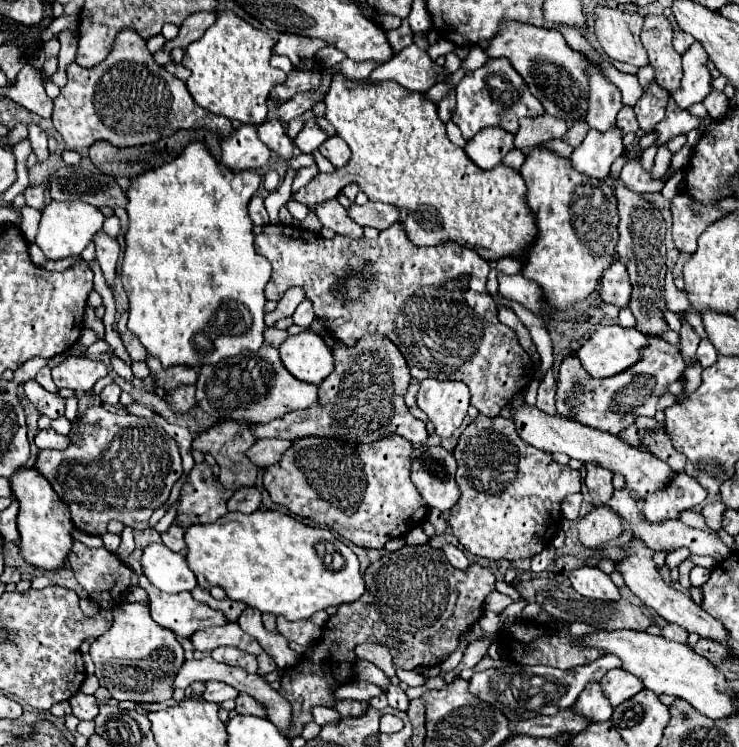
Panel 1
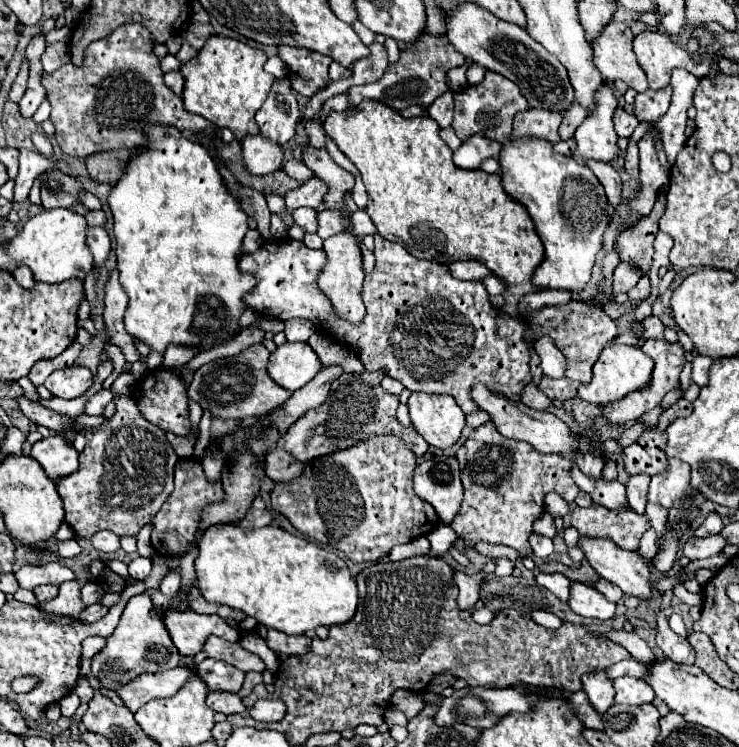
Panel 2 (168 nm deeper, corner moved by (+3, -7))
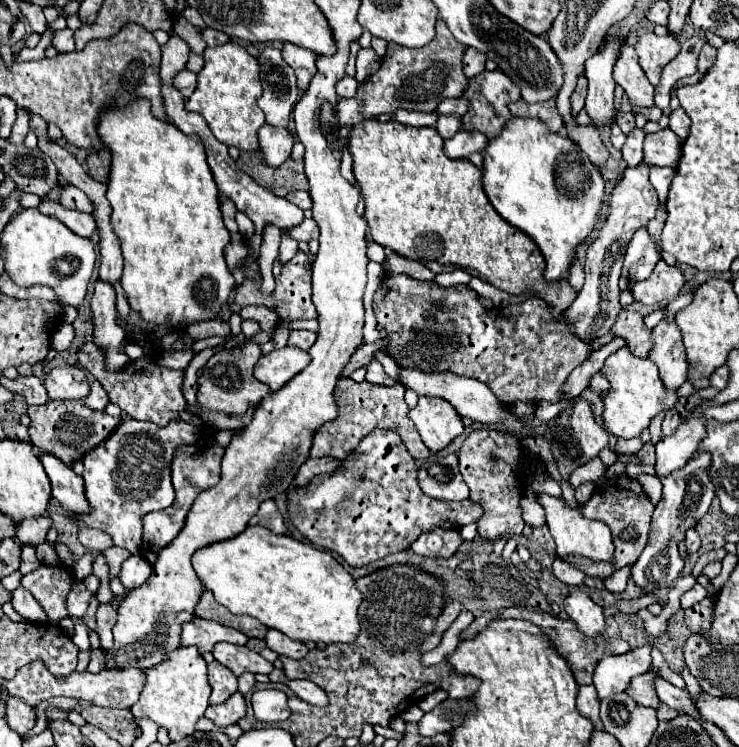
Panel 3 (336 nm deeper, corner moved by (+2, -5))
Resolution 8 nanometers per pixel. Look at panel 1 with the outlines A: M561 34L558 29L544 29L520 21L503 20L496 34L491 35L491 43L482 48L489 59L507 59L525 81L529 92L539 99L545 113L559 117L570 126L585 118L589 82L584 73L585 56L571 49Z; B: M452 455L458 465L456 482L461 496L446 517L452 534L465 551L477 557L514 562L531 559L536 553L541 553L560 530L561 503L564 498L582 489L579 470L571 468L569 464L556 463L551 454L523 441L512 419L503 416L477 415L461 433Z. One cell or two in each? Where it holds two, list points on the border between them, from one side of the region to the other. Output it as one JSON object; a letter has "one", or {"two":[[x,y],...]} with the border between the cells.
{"A":"one","B":"one"}

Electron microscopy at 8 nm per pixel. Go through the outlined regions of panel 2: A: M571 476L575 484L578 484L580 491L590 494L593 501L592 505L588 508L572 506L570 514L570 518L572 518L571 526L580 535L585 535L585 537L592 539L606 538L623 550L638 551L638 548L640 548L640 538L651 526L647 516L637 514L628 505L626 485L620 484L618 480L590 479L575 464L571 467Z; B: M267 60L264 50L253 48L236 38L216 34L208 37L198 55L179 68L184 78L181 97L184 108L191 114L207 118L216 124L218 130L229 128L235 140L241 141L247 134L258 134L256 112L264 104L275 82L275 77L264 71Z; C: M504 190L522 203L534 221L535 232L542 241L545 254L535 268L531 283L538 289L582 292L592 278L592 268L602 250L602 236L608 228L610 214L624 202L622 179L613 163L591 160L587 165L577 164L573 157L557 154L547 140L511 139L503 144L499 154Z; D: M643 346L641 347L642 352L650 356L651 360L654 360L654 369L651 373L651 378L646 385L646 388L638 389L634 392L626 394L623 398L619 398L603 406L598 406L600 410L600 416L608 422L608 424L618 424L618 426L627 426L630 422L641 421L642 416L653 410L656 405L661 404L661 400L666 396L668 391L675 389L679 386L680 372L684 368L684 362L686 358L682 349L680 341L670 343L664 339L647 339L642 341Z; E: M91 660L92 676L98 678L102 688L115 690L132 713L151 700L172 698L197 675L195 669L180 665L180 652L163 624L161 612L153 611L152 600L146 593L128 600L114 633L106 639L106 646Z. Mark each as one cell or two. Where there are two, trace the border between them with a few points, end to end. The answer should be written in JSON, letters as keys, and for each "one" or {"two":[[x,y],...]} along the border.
{"A":{"two":[[593,503],[598,503],[613,510],[630,509]]},"B":"one","C":{"two":[[587,165],[603,188],[610,213]]},"D":"one","E":{"two":[[179,665],[169,670],[144,672],[115,690]]}}

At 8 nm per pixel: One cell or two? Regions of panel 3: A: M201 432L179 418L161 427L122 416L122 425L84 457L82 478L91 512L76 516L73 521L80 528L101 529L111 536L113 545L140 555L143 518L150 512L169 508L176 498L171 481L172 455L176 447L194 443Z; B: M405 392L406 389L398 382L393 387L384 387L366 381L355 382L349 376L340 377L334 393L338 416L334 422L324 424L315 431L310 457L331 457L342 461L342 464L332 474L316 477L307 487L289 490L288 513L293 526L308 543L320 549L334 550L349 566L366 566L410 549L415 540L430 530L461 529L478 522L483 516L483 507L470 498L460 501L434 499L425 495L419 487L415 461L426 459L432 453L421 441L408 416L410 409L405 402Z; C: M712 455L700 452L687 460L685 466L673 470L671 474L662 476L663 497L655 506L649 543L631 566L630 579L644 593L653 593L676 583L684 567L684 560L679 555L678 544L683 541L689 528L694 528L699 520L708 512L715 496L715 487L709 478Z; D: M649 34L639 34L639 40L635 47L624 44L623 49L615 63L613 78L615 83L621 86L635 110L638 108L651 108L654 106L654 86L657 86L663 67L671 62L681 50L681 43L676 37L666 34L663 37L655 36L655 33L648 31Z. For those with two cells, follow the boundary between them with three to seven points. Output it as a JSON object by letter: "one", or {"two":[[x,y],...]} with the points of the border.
{"A":"one","B":{"two":[[415,460],[391,429],[375,428],[342,461]]},"C":"one","D":{"two":[[634,47],[640,68],[653,86]]}}

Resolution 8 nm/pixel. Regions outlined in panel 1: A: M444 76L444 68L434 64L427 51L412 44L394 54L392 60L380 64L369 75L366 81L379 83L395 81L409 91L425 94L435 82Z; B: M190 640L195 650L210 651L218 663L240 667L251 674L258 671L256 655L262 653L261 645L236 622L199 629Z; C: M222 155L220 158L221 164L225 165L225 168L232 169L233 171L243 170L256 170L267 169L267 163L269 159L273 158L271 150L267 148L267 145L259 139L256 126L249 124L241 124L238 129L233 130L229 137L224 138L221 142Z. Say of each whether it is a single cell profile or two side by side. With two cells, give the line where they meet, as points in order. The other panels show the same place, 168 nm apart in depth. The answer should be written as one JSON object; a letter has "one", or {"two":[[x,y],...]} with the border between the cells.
{"A":"one","B":{"two":[[211,652],[217,646],[229,645],[236,646],[255,656]]},"C":"one"}

